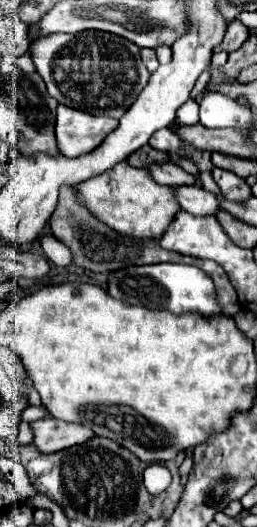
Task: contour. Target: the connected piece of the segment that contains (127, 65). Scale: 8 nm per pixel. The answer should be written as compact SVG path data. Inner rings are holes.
M85 30L73 36L47 36L31 44L31 58L49 94L59 104L95 116L119 120L149 82L149 70L139 58L139 46L107 32Z

